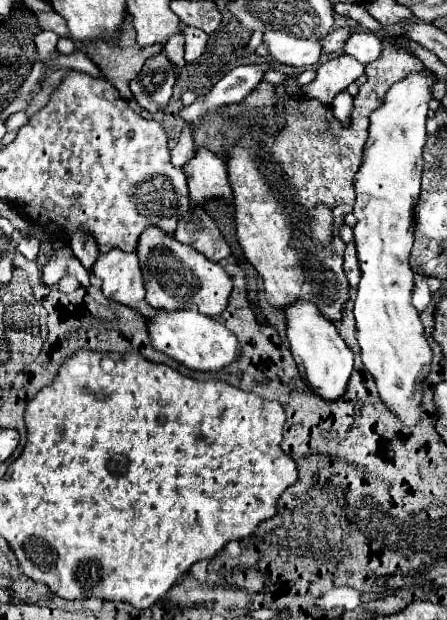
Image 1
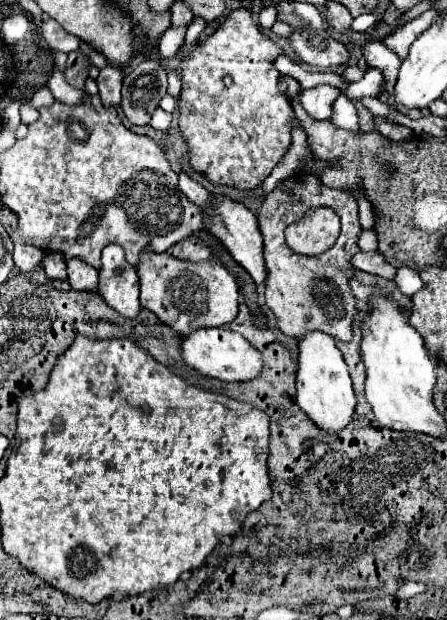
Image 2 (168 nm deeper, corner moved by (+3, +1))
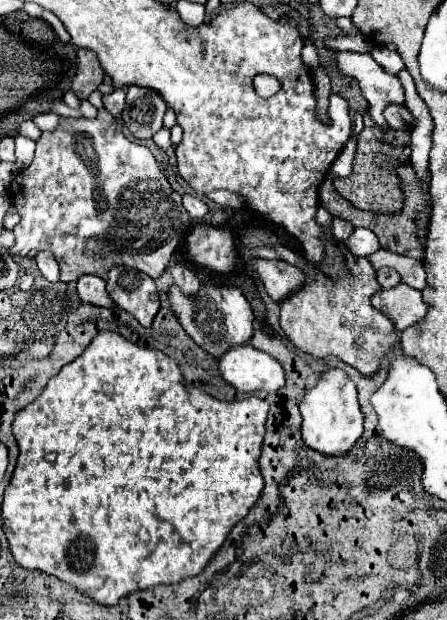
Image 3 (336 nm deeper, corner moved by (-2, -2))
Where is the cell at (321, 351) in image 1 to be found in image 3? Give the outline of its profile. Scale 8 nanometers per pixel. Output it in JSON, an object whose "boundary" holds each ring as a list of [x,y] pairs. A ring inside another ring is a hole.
{"boundary":[[[330,367],[320,373],[318,383],[306,389],[300,401],[302,413],[302,439],[314,451],[324,455],[344,455],[352,449],[356,439],[362,435],[362,411],[358,405],[356,383],[338,367]]]}

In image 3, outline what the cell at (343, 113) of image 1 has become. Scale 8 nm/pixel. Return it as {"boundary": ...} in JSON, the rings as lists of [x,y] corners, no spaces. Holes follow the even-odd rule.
{"boundary":[[[356,229],[352,233],[352,239],[346,241],[346,245],[358,257],[368,257],[370,253],[374,253],[374,251],[380,249],[378,237],[372,235],[372,231],[366,231],[366,229]]]}

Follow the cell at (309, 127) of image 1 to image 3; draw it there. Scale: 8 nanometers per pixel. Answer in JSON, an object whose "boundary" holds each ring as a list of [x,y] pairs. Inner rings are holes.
{"boundary":[[[332,217],[330,227],[324,229],[324,259],[322,259],[322,263],[310,263],[308,259],[304,259],[304,263],[308,265],[308,271],[302,271],[306,277],[302,289],[290,293],[286,299],[282,299],[278,303],[280,305],[280,327],[284,329],[286,337],[294,343],[294,347],[298,347],[300,351],[310,353],[312,357],[336,355],[338,359],[352,365],[360,373],[372,375],[378,369],[380,357],[394,343],[394,339],[390,337],[390,333],[394,331],[394,325],[380,311],[376,311],[370,303],[370,297],[380,289],[380,285],[376,281],[376,271],[370,265],[370,261],[366,257],[352,255],[350,249],[346,247],[346,239],[352,233],[354,233],[354,229],[350,227],[350,223],[346,223],[346,219]]]}

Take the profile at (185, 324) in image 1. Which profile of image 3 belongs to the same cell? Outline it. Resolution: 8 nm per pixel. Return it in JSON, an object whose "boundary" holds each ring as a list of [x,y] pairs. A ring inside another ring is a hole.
{"boundary":[[[234,345],[218,357],[220,377],[238,391],[276,391],[284,385],[284,371],[268,353],[252,345]]]}

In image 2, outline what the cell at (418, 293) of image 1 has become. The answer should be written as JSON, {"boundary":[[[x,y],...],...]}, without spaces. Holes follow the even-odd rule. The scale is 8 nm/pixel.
{"boundary":[[[399,268],[397,270],[397,278],[395,278],[399,290],[407,296],[413,296],[419,288],[421,288],[421,278],[419,278],[419,272],[415,270],[409,270],[409,268]]]}

